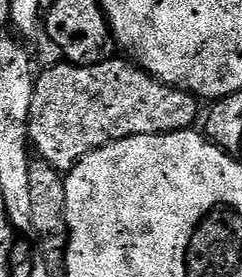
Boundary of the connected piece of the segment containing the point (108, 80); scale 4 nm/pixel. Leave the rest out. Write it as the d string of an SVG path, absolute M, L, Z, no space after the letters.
M112 59L96 65L58 63L59 65L45 70L43 74L40 72L36 76L31 120L27 123L27 132L34 152L35 149L39 152L37 157L40 162L46 162L58 171L70 171L76 161L97 151L102 145L137 135L176 133L182 129L192 128L198 117L200 120L200 102L190 93L161 83L130 60L122 60Z

